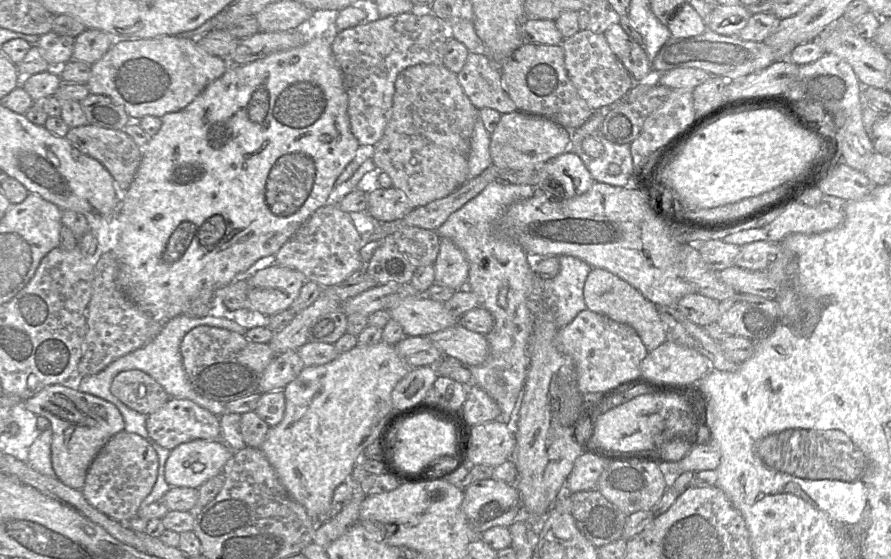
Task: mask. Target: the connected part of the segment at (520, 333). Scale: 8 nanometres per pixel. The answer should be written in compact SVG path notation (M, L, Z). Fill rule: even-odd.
M494 180L491 183L489 183L477 196L475 196L474 198L469 200L467 203L465 203L462 207L460 207L458 210L450 214L447 220L436 230L440 238L450 239L465 255L469 263L469 275L468 275L466 288L475 292L479 296L480 306L488 310L493 316L494 326L492 330L486 335L486 339L489 344L489 354L488 354L487 359L481 365L466 366L466 367L471 372L472 378L474 379L474 384L482 388L499 406L501 415L496 420L501 420L507 423L508 425L510 425L511 413L514 409L519 393L522 391L525 391L526 389L526 379L527 379L528 368L529 368L529 344L531 341L531 336L533 334L533 328L534 328L534 315L528 307L528 301L529 300L535 301L535 302L539 302L539 304L543 304L544 306L548 306L550 311L554 315L557 327L559 329L562 329L563 327L571 323L581 311L587 308L586 303L584 301L584 285L588 277L588 274L590 273L592 269L592 267L589 264L587 264L586 262L584 262L583 260L577 257L569 256L569 255L561 255L559 256L560 271L557 274L557 276L554 277L553 279L542 279L541 277L537 276L534 273L533 259L525 252L525 250L522 248L522 246L519 243L517 243L515 240L513 240L512 238L508 236L496 236L496 233L494 232L495 224L497 220L501 217L501 215L504 213L506 208L516 201L532 197L535 193L536 193L536 187L533 185L501 183L500 180Z

